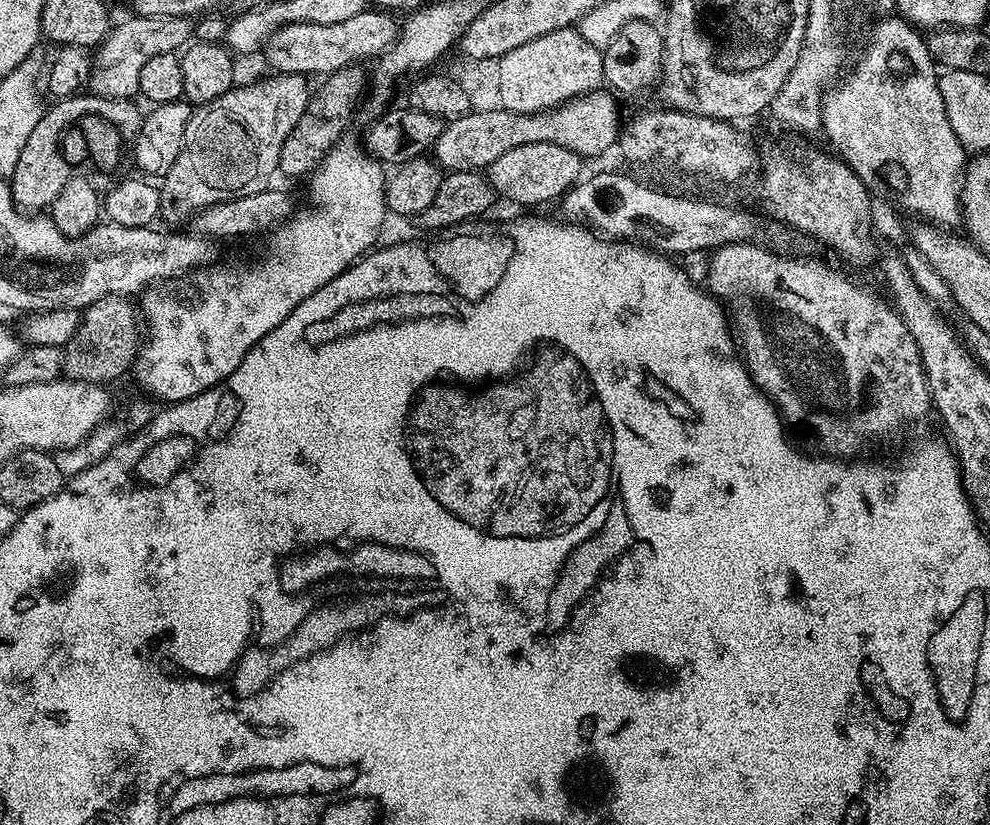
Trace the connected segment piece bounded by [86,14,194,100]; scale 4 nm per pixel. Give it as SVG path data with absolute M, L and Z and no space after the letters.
M135 14L129 15L129 20L124 20L120 25L113 27L108 33L108 37L103 40L100 45L95 49L94 55L90 60L90 71L88 74L88 82L86 85L87 91L94 96L104 96L107 100L132 100L133 97L139 93L140 87L138 86L138 77L142 75L142 66L146 66L146 62L149 58L155 58L157 54L166 54L167 52L179 53L181 49L189 43L190 37L193 35L194 28L190 23L187 16L137 16Z

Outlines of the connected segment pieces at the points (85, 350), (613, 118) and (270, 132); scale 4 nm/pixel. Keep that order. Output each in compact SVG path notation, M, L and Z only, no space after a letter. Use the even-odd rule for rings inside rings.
M127 295L103 296L83 309L74 338L70 338L63 349L63 375L67 379L107 385L108 380L118 379L127 368L129 371L135 365L142 347L142 324L137 309L135 312L128 300L131 299Z
M597 90L543 112L514 113L503 107L485 112L469 110L445 123L444 132L436 139L434 159L445 173L478 172L489 168L506 150L530 146L530 142L566 146L581 158L600 156L611 148L613 151L620 139L622 119L615 99L611 91Z
M290 73L288 75L272 74L269 80L260 80L257 84L248 84L245 88L233 86L226 94L222 94L218 98L214 98L209 104L197 107L193 111L190 122L186 126L186 138L182 142L182 150L178 154L178 158L174 162L174 166L170 166L170 170L162 178L160 189L160 216L165 220L165 225L180 226L180 223L191 221L194 210L209 208L212 204L218 202L226 202L234 198L242 198L246 194L258 194L262 190L266 190L273 183L272 175L277 175L280 166L280 155L282 154L282 142L286 142L286 138L290 138L290 130L294 130L294 126L298 126L298 118L302 118L302 110L306 110L308 105L308 97L310 95L310 87L303 75L298 73Z

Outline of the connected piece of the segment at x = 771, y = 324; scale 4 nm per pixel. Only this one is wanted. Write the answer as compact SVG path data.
M760 242L751 244L727 244L715 249L708 261L706 273L706 288L724 305L729 317L731 327L734 329L735 339L738 341L739 351L742 353L744 365L752 376L752 381L760 387L760 391L776 405L780 419L794 433L795 439L805 444L803 447L809 453L820 458L860 458L871 444L879 440L892 440L895 436L903 434L907 428L920 424L927 418L928 412L933 411L932 396L928 393L928 379L922 366L922 358L918 350L918 342L914 334L902 322L895 308L884 304L872 292L867 292L860 284L855 284L848 276L835 272L828 264L820 260L795 260L792 256L779 256L776 250Z

